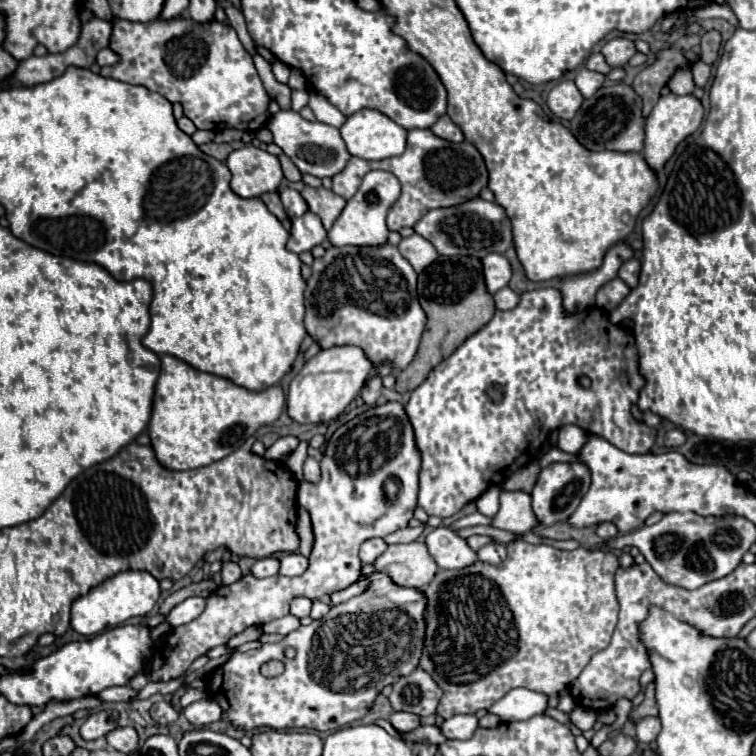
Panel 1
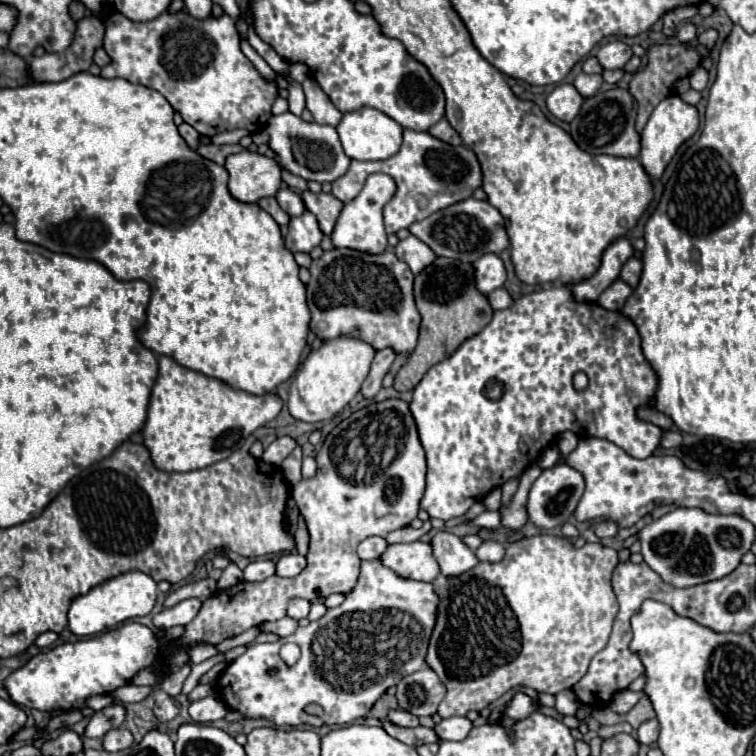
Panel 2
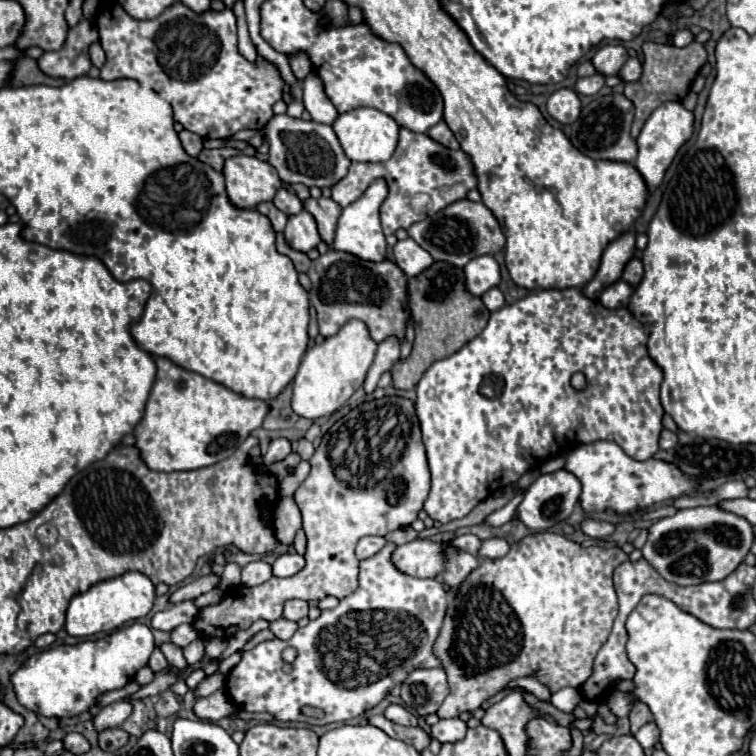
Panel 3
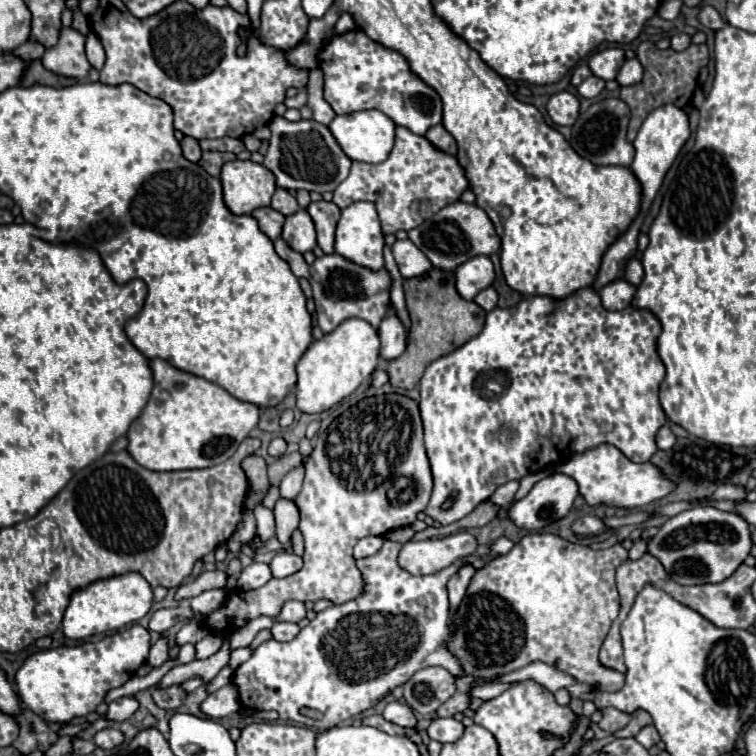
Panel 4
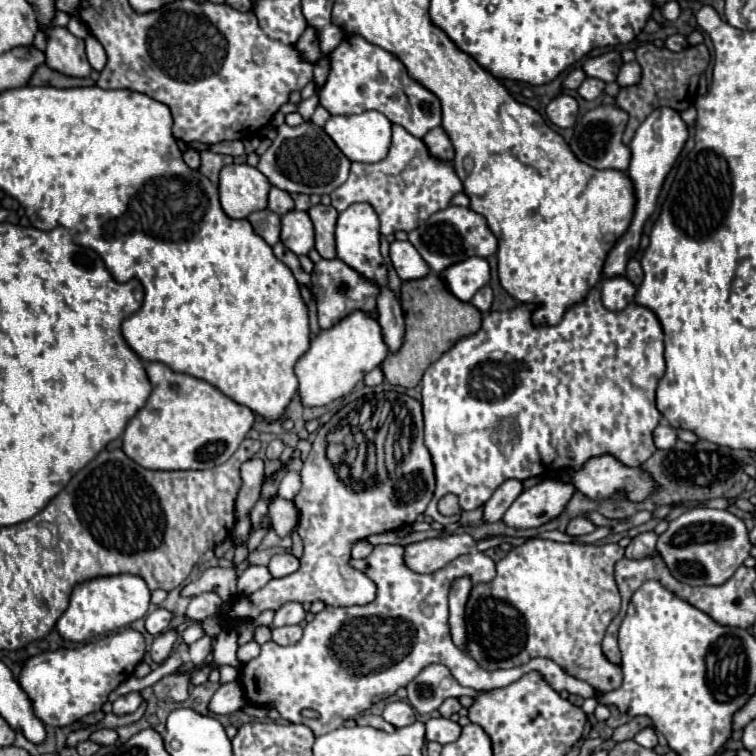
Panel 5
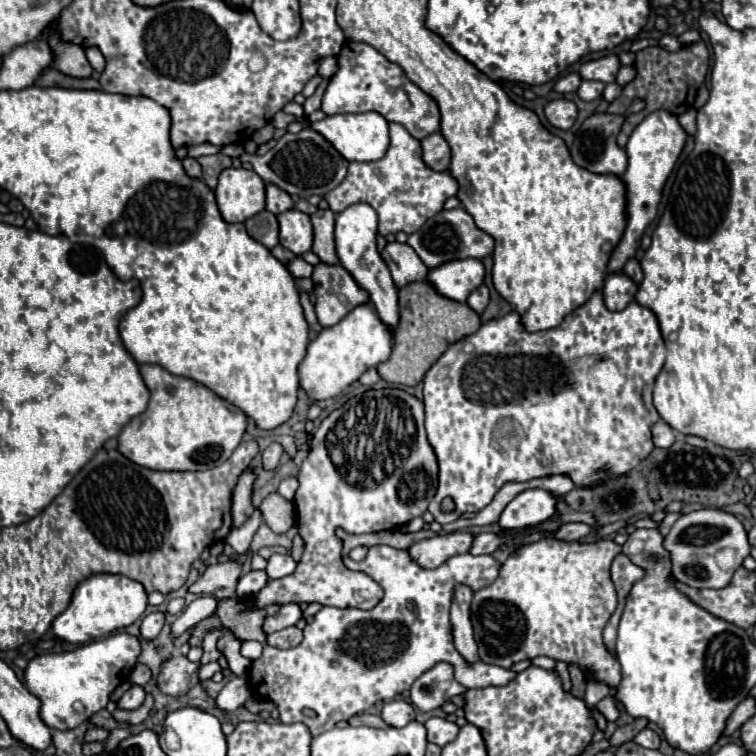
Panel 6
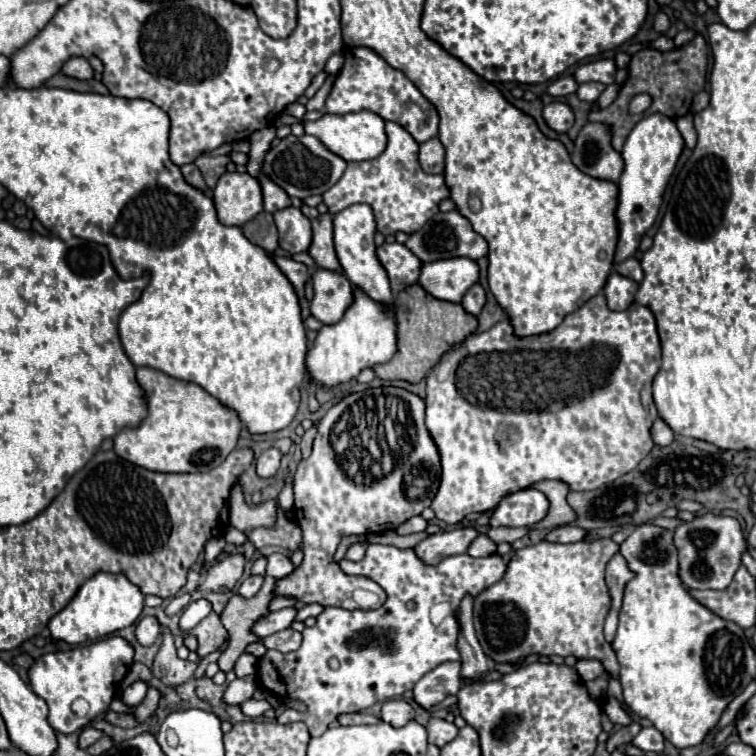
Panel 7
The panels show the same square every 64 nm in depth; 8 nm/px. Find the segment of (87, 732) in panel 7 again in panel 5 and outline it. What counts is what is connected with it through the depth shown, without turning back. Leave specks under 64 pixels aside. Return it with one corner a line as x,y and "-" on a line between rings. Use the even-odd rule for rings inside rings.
102,728
102,730
96,730
96,732
90,736
90,740
94,740
94,742
100,744
100,746
112,746
112,744
118,740
118,734
116,734
116,730

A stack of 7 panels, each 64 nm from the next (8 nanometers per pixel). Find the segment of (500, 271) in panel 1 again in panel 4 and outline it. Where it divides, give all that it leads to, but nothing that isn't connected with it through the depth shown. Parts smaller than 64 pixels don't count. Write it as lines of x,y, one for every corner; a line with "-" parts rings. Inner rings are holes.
476,256
456,268
456,288
466,300
472,300
478,292
488,288
494,278
494,264
488,256

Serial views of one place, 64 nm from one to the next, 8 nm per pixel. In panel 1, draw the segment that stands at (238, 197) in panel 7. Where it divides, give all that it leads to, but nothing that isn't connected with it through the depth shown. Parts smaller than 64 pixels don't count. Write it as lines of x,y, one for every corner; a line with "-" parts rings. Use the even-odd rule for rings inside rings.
252,144
234,150
228,156
226,166
232,172
230,188
242,198
256,198
264,192
274,192
284,178
280,160

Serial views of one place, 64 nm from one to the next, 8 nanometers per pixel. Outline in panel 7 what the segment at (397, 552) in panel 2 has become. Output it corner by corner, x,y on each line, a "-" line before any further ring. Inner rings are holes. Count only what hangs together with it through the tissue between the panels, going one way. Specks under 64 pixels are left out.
456,526
456,528
444,530
444,532
432,534
426,540
418,542
414,546
414,552
422,562
436,566
442,558
448,558
454,554
464,554
476,536
478,536
478,532
472,526

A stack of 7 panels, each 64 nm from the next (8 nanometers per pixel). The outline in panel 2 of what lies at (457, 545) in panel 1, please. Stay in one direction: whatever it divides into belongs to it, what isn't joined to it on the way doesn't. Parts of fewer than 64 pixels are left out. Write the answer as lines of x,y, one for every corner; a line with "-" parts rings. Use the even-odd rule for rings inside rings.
448,530
436,532
430,546
444,576
458,576
478,564
476,554
462,542
462,538

